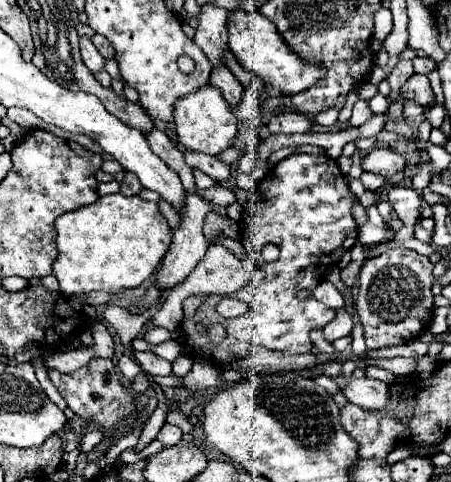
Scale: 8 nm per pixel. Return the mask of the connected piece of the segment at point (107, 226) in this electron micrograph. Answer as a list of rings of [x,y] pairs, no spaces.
[[[122,193],[100,197],[92,205],[84,205],[80,209],[68,211],[56,219],[56,249],[58,257],[52,265],[56,279],[60,281],[60,291],[64,295],[74,293],[88,293],[88,291],[122,291],[128,287],[138,287],[146,281],[154,269],[158,267],[160,259],[164,257],[170,241],[172,229],[168,227],[166,219],[160,215],[158,205],[152,201],[144,201],[142,197],[124,197]]]

